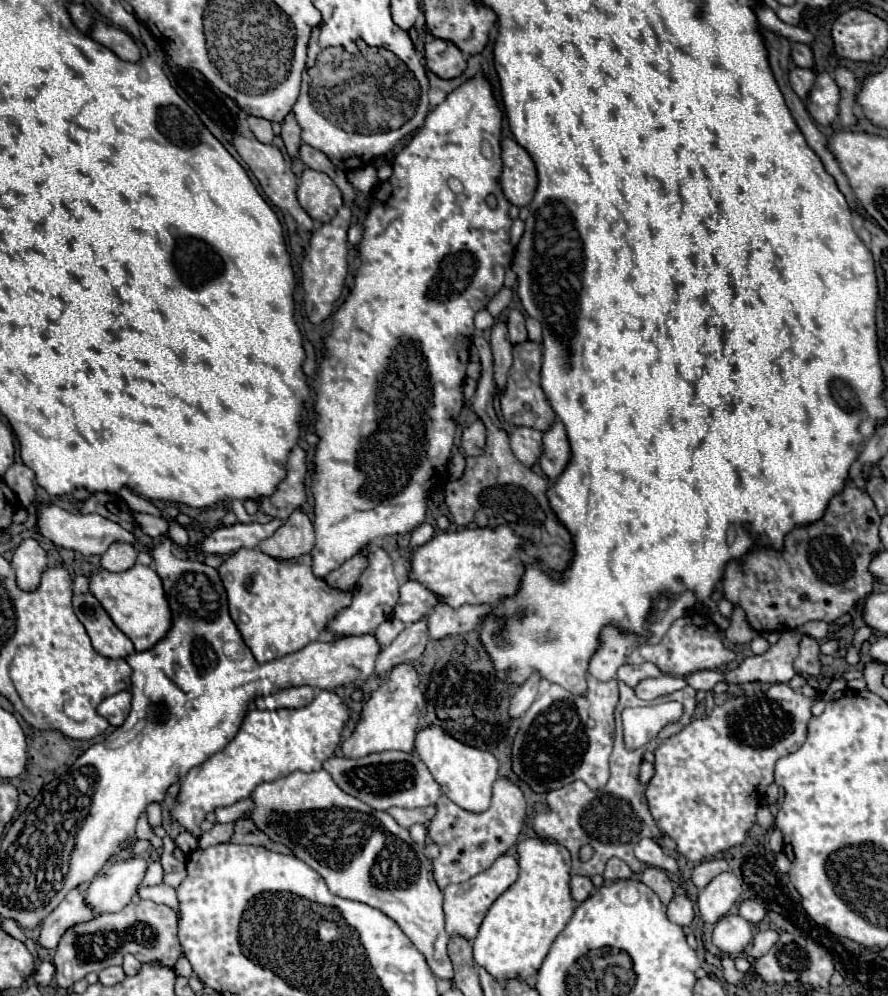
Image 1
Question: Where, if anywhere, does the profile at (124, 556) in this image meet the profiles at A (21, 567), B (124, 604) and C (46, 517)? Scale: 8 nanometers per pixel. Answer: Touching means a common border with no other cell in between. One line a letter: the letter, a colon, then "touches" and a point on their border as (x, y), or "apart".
A: apart
B: touches (116, 571)
C: touches (114, 542)

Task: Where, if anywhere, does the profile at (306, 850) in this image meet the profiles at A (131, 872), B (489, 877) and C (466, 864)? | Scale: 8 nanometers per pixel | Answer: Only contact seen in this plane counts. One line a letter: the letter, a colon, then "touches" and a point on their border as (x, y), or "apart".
A: apart
B: touches (444, 914)
C: touches (432, 877)

